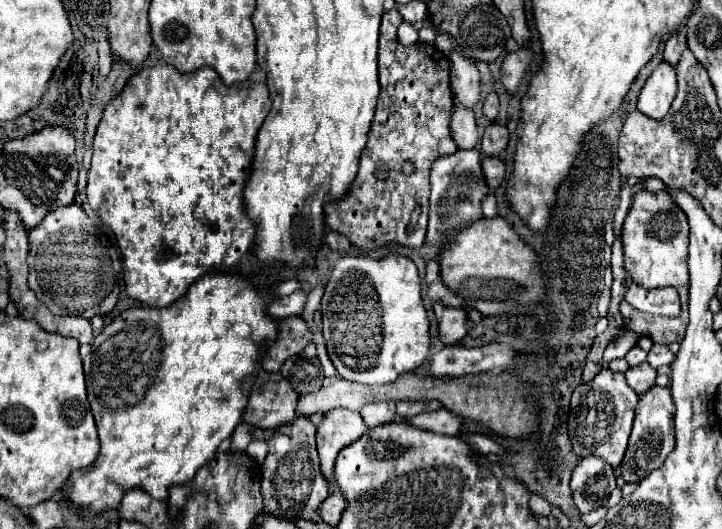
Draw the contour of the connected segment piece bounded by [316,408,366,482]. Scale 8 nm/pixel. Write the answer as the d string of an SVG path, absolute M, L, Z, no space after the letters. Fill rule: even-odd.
M334 408L326 412L322 422L316 426L316 448L320 454L322 472L328 482L332 482L332 468L340 448L352 444L360 434L366 432L364 420L358 412L346 408Z

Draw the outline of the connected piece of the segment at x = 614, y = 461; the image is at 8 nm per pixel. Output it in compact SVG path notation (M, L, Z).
M600 370L594 380L580 384L572 392L572 406L568 414L568 436L576 456L598 456L606 460L614 470L620 468L626 454L634 408L638 404L638 394L626 384L624 374L614 374L612 370Z

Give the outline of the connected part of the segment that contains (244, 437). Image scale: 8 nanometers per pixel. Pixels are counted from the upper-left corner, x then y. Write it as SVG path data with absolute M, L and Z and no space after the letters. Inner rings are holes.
M240 424L234 430L234 434L232 434L232 446L230 446L232 452L244 452L246 450L246 446L250 442L250 436L248 436L250 430L252 430L252 426L248 426L248 424Z

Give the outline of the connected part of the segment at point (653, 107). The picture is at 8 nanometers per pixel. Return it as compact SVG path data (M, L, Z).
M660 62L640 92L638 110L654 120L662 120L668 114L674 96L676 96L676 72L668 62Z

